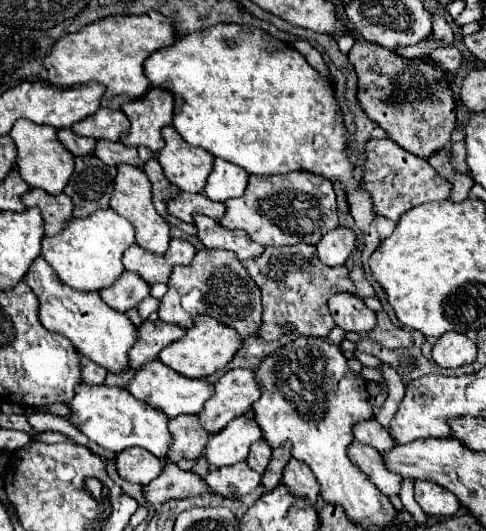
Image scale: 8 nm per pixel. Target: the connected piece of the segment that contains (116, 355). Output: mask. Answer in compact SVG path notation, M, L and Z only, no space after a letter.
M42 256L34 258L24 282L32 288L40 302L38 318L46 330L66 336L78 352L110 372L122 372L128 368L128 350L136 342L136 326L126 318L126 314L108 308L98 292L74 292L62 284Z

